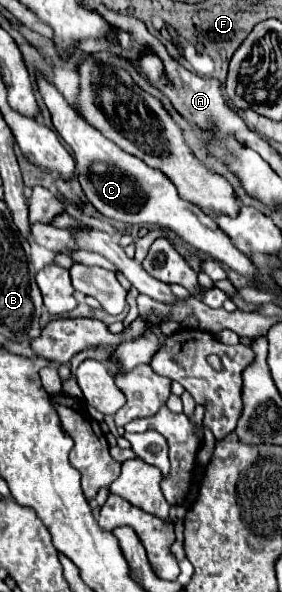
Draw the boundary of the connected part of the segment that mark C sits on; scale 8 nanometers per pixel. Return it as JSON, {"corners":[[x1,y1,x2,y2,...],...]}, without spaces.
{"corners":[[37,73,37,87,47,105,53,127,61,135,61,139,71,147,75,157,75,175,81,183,81,189,87,201,105,217,121,221,121,223,151,223,163,229,171,229,181,241,191,245,197,251,207,253,209,257,229,265,233,271,255,281,255,267,241,251,231,245,231,239,221,233,215,221,205,215,195,203,179,197,175,185,157,169,147,167,141,159,125,153,113,141,103,137,93,125,89,125,69,103,67,99,51,85,43,75]]}

